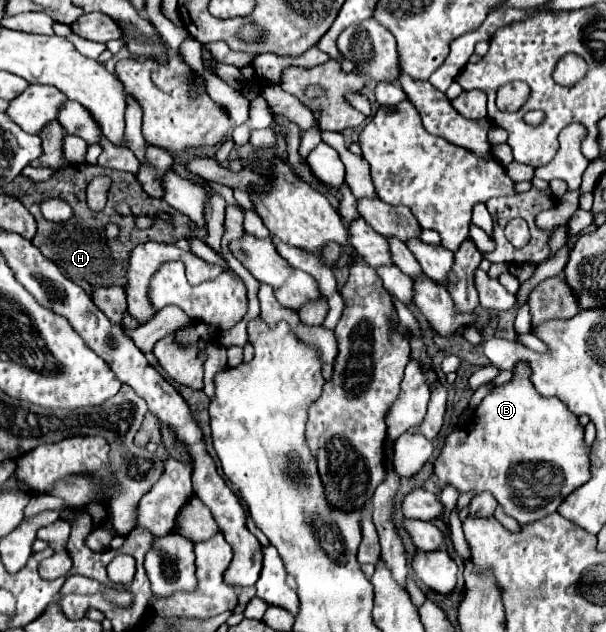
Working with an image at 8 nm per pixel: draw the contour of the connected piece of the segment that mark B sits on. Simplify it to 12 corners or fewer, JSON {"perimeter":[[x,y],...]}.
{"perimeter":[[530,366],[434,460],[530,524],[590,478],[584,428]]}

